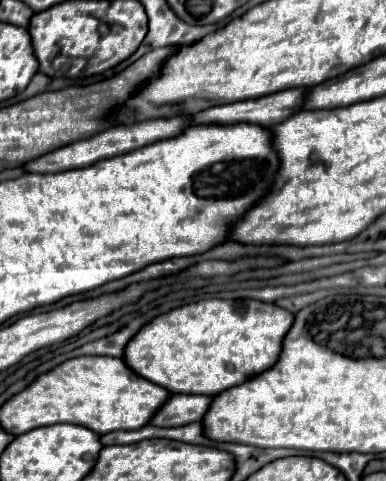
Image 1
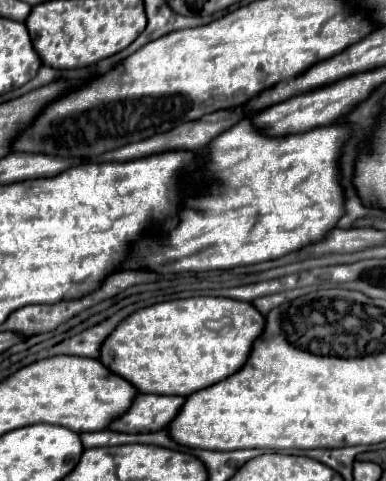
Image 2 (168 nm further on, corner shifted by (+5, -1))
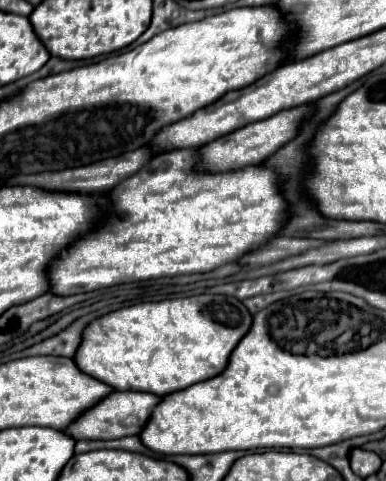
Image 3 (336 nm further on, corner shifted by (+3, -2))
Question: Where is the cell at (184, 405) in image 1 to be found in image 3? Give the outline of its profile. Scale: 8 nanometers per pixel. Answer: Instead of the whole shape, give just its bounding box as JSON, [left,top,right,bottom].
[65,392,159,440]

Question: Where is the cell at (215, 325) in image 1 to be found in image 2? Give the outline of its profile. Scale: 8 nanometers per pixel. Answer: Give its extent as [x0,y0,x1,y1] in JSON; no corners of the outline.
[101,297,265,397]

